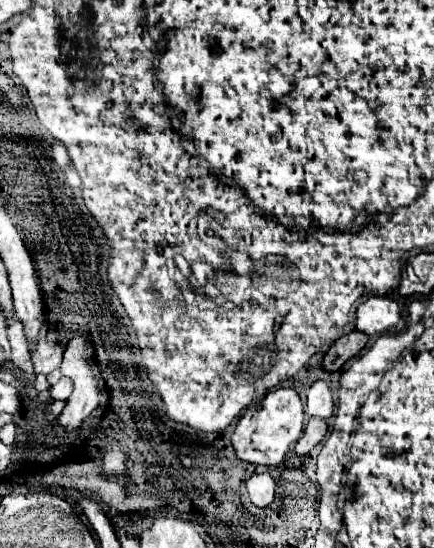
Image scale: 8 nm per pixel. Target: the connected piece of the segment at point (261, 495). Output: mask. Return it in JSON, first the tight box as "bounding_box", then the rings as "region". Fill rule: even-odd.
{"bounding_box":[246,472,276,508],"region":[[[268,472],[262,474],[252,474],[252,478],[246,482],[250,500],[258,506],[258,508],[266,508],[274,502],[274,492],[276,492],[276,484],[274,478]]]}

